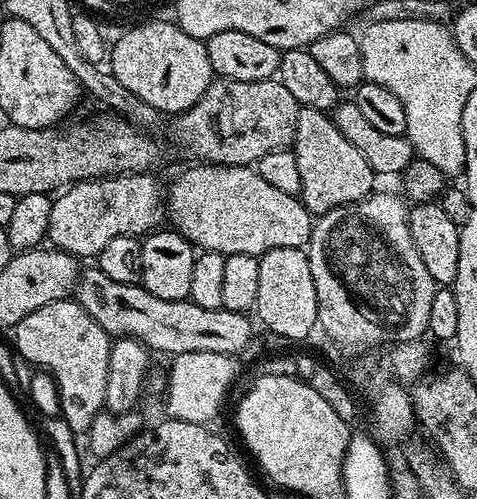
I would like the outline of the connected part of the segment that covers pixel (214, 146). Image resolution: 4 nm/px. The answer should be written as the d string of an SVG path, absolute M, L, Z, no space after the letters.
M218 77L190 110L185 110L172 119L173 138L193 160L214 166L253 166L268 153L292 147L298 109L295 96L291 96L291 92L287 92L287 88L283 88L279 80L268 78L248 82Z

